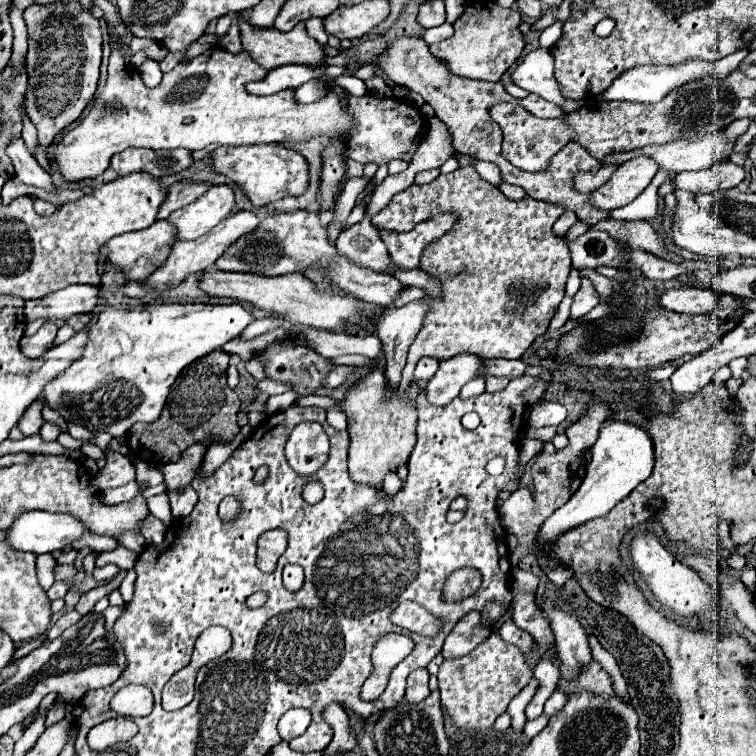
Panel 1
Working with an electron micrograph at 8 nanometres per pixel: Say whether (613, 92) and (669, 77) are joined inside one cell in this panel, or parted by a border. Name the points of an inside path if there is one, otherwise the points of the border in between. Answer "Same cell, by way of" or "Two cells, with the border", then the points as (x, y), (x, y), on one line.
Same cell, by way of (628, 91)

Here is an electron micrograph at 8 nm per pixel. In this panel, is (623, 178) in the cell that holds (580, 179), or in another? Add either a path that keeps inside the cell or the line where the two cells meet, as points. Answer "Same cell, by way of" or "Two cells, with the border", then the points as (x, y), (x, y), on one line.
Two cells, with the border (590, 195), (593, 190), (600, 188), (611, 178), (617, 167)

